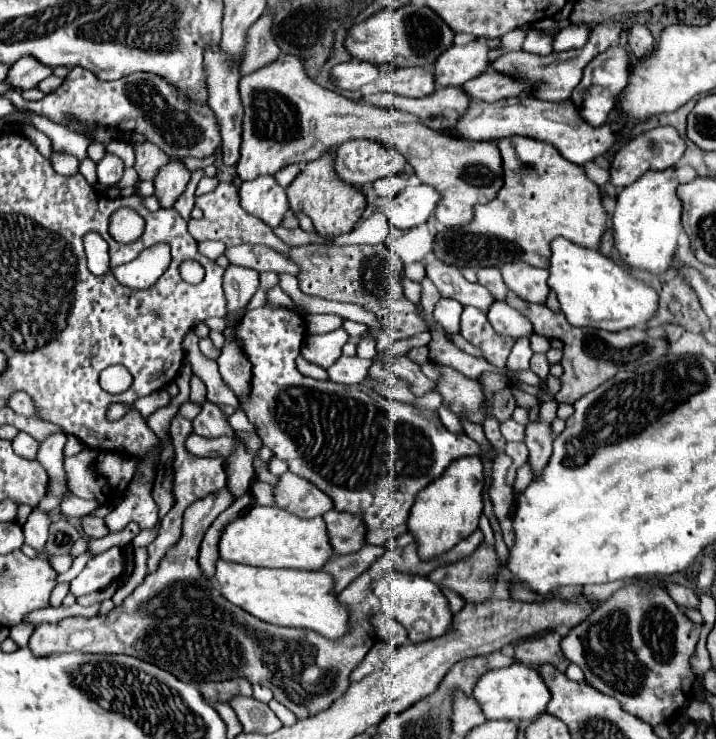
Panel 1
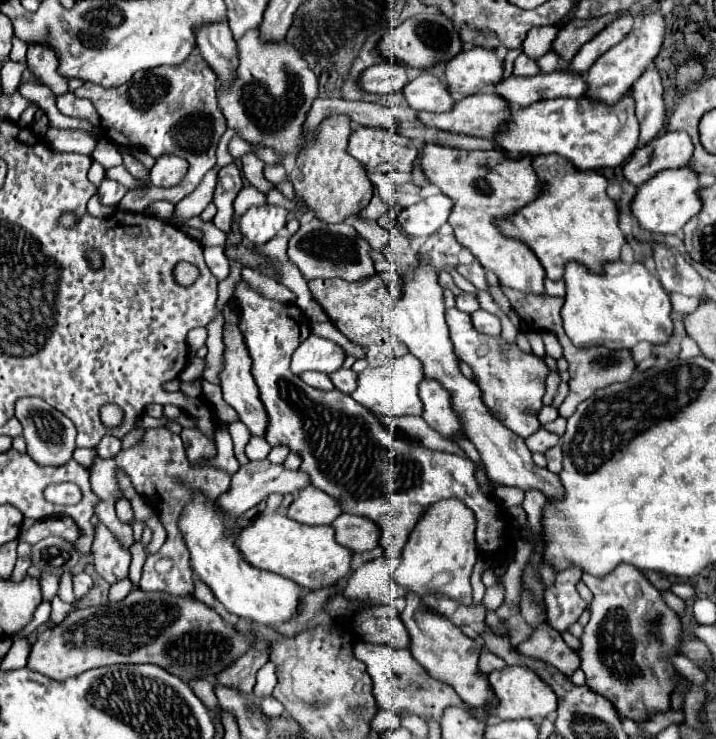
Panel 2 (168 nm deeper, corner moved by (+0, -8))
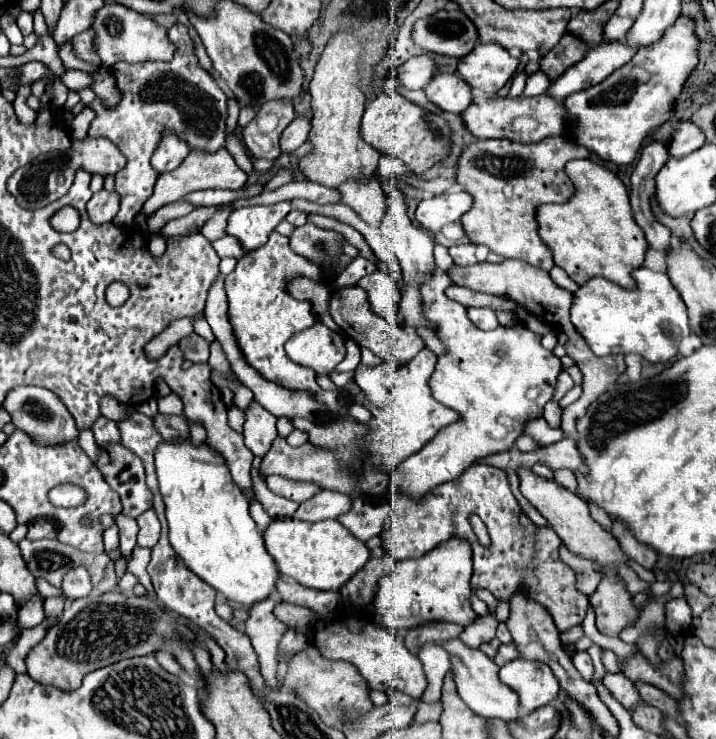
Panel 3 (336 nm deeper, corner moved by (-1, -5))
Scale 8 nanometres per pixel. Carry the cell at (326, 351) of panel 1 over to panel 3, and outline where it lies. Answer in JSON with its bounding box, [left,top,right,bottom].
[285,323,345,373]

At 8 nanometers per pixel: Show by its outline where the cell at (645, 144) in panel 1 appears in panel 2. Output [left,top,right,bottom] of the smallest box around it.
[624,132,694,186]

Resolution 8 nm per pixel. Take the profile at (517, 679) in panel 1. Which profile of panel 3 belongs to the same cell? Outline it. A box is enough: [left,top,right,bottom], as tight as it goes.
[499,659,559,713]

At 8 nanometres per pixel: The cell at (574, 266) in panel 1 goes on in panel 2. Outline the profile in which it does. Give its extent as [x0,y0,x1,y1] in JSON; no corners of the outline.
[562,262,672,350]

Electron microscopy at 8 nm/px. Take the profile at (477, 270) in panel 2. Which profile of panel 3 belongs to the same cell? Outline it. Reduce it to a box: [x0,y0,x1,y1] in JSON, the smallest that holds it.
[449,245,477,267]

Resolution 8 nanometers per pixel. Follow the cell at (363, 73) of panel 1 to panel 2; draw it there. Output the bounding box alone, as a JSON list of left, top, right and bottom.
[358,60,408,94]

